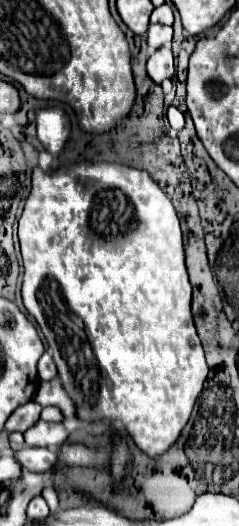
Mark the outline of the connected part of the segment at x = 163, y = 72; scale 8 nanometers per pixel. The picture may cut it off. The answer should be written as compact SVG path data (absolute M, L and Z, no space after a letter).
M169 46L159 48L157 52L153 52L147 60L147 74L155 84L161 84L167 78L173 78L177 74L175 62L173 62L173 52Z

